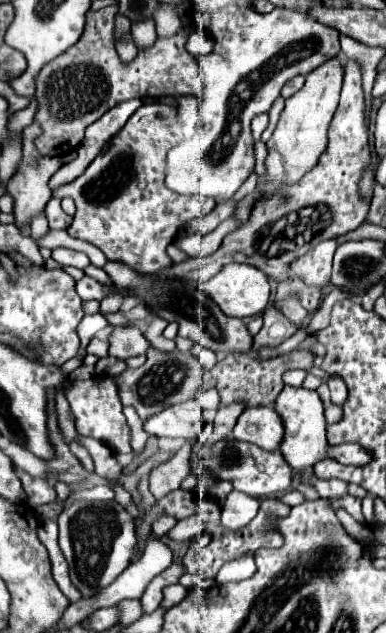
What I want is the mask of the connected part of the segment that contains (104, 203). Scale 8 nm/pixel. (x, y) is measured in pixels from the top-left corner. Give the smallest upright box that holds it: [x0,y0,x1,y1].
[52,103,204,275]

